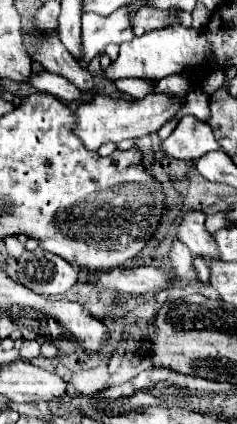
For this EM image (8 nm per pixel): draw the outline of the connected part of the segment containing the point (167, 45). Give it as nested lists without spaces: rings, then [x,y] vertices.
[[[179,24],[159,28],[159,30],[147,32],[139,38],[133,38],[131,42],[123,42],[119,46],[119,56],[105,70],[105,78],[109,78],[111,82],[121,80],[121,78],[161,80],[165,76],[179,74],[185,68],[193,68],[193,66],[201,64],[207,58],[209,50],[211,50],[209,40],[207,40],[205,32],[201,32],[201,30],[197,32],[193,28],[185,28],[185,26],[179,26]]]

